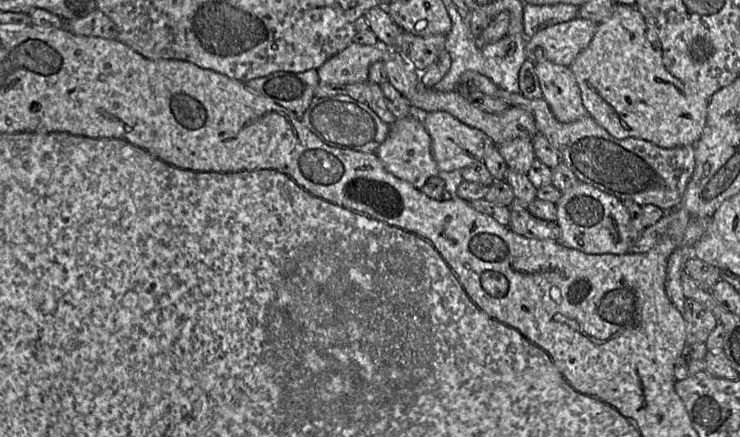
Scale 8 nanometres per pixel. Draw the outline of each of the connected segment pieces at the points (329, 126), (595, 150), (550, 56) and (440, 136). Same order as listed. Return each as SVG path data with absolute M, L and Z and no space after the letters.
M346 95L314 97L301 122L330 147L375 153L386 139L391 126L382 121L368 104Z
M475 71L465 72L458 82L474 84L480 92L504 101L509 107L530 112L538 132L554 146L560 156L560 162L563 162L579 181L620 201L629 199L641 206L652 204L665 212L674 209L681 201L694 171L694 145L666 149L634 137L618 139L589 115L571 123L562 123L555 118L543 98L531 100L520 93L510 93Z
M575 18L536 33L525 45L526 60L536 64L549 61L570 67L596 34L598 25L593 21Z
M444 111L421 115L423 126L431 138L433 157L440 171L461 170L474 163L482 162L488 146L492 144L491 139L484 132L463 124Z

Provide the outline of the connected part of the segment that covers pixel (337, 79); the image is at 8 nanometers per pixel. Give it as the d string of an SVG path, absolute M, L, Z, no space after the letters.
M352 43L317 69L319 81L330 86L366 83L370 66L383 61L387 49L380 44L366 46Z

